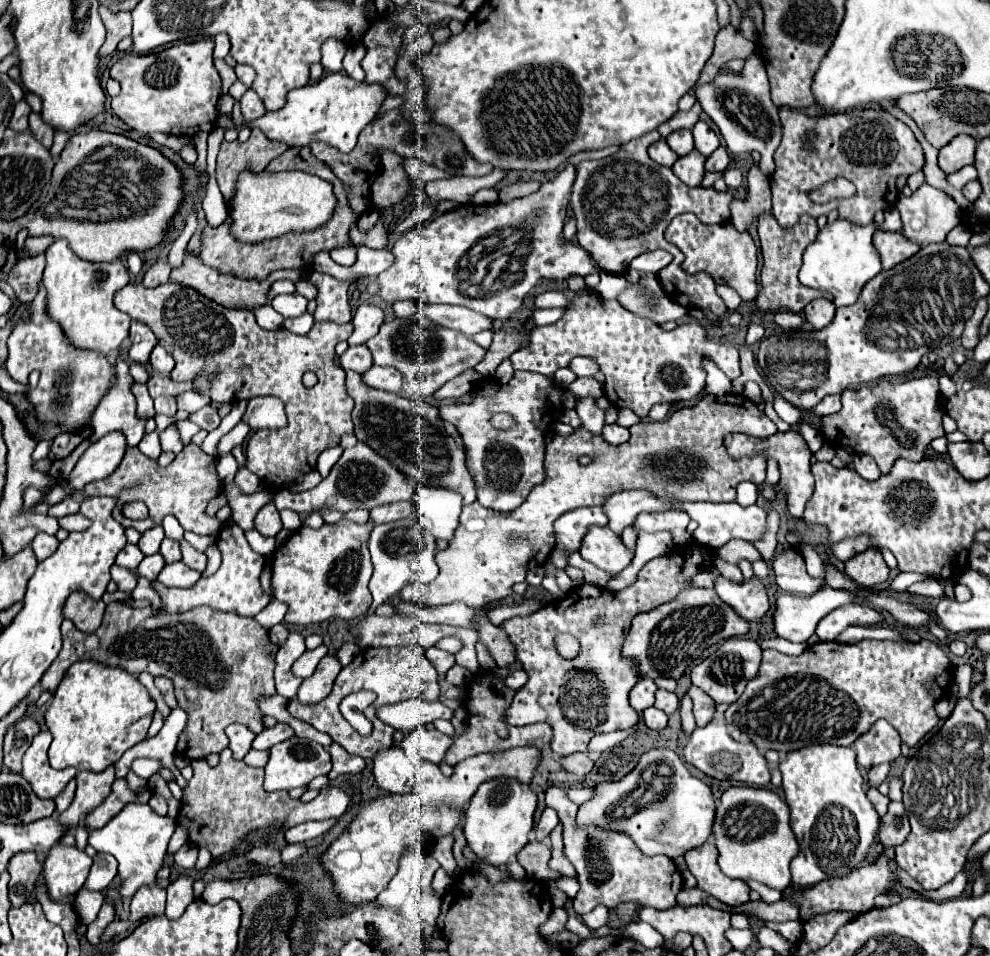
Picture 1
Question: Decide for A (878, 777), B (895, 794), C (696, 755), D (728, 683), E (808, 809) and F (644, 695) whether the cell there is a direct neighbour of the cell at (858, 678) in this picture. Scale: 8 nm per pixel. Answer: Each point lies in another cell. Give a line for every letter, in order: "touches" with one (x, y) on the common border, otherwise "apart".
A: apart
B: apart
C: touches (756, 745)
D: touches (749, 680)
E: touches (816, 743)
F: apart

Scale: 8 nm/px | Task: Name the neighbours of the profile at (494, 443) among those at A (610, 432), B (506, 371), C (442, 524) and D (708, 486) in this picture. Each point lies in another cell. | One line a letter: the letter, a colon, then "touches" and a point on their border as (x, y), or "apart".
A: apart
B: touches (504, 383)
C: apart
D: touches (527, 494)

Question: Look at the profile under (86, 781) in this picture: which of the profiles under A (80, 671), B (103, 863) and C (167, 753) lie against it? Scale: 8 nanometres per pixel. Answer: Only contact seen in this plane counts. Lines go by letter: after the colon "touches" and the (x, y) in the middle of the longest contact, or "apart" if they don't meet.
A: touches (96, 771)
B: apart
C: touches (114, 772)

